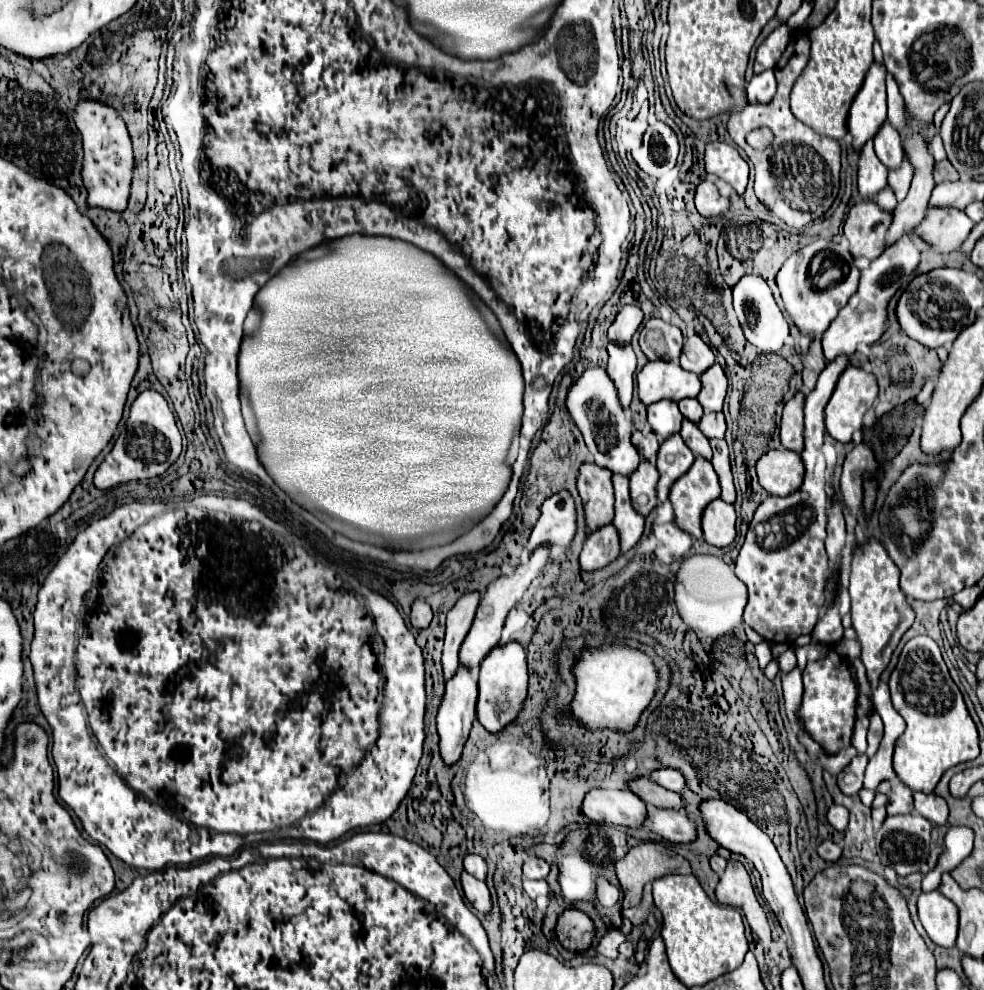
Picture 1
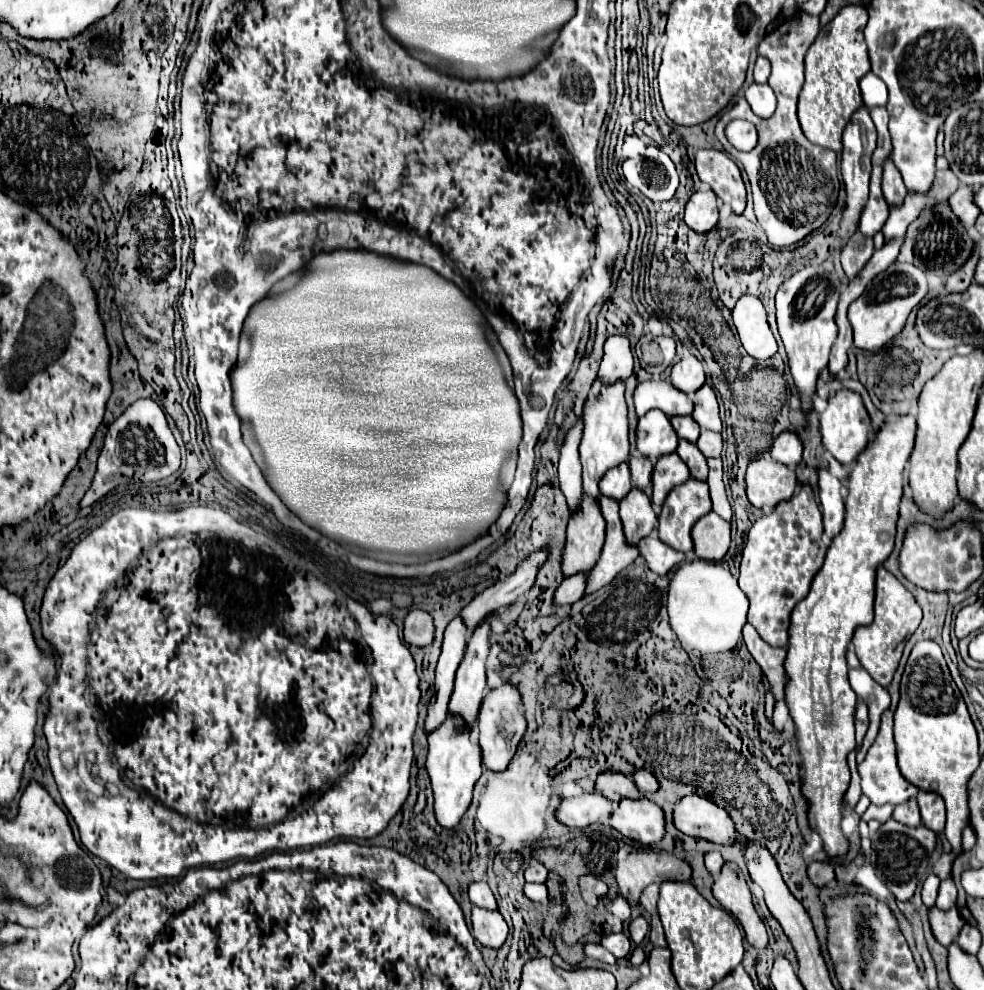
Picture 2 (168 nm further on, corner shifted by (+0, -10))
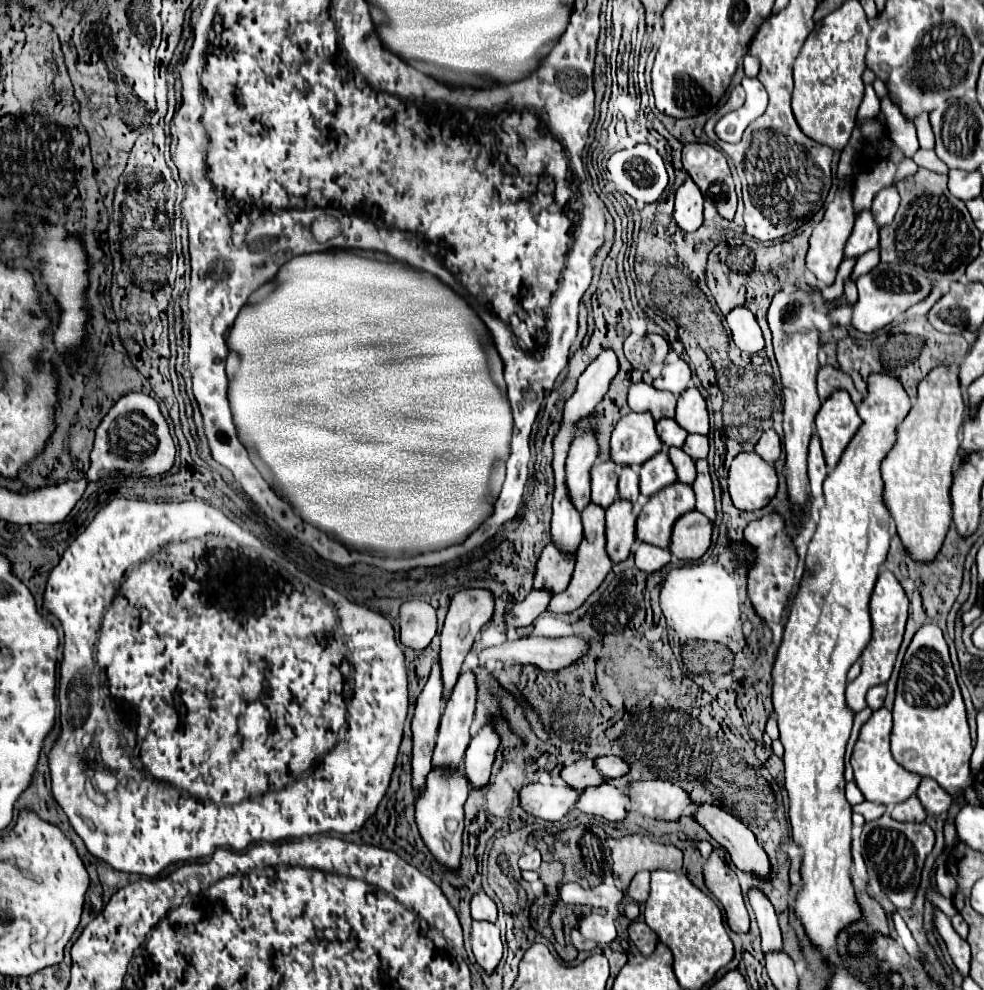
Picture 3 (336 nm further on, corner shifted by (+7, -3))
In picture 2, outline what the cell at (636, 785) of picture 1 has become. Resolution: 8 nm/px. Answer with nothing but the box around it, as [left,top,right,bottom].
[594,772,640,802]

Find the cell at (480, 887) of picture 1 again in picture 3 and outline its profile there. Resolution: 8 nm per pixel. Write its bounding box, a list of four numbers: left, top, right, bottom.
[471,921,503,973]

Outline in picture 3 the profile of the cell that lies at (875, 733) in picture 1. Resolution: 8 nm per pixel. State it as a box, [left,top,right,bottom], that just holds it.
[867,685,885,711]

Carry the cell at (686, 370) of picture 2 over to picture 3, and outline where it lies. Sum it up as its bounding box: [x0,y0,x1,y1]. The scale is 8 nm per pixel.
[653,359,691,395]

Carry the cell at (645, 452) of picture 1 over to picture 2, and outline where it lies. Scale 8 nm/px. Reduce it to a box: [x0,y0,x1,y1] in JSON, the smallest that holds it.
[628,456,652,490]

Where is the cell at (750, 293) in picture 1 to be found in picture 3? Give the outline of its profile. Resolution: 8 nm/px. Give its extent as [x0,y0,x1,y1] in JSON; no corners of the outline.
[725,307,765,353]

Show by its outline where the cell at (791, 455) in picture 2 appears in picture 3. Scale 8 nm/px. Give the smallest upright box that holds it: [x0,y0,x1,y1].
[755,429,781,463]

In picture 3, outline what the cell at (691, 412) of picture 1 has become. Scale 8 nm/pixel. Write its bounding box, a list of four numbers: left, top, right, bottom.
[657,419,687,447]

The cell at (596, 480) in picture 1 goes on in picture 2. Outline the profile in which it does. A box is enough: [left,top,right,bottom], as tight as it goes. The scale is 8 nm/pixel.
[562,496,606,578]

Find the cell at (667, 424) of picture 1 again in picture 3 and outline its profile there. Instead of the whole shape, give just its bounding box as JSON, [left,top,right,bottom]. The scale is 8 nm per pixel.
[611,411,663,465]

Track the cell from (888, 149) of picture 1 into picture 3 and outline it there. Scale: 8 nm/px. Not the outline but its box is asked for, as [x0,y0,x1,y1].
[871,185,899,227]

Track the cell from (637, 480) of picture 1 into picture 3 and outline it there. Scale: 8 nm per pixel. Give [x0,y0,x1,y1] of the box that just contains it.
[607,499,637,563]

